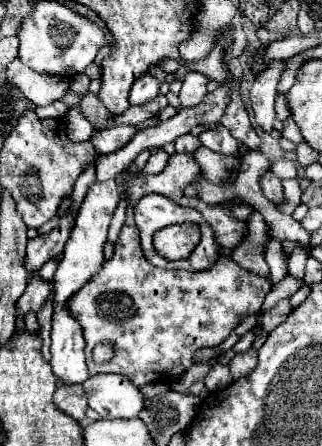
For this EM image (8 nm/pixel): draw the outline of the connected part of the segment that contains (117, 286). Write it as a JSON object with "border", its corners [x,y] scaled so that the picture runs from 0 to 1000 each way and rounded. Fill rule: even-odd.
{"border":[[[547,341],[522,354],[522,368],[497,390],[447,395],[441,386],[404,386],[379,408],[398,466],[373,534],[354,547],[354,574],[329,583],[311,610],[292,614],[211,677],[217,700],[255,726],[267,762],[267,816],[286,839],[385,839],[422,865],[447,865],[460,857],[540,861],[602,816],[615,785],[689,771],[758,713],[807,700],[826,659],[845,650],[839,619],[758,605],[720,583],[720,561],[764,525],[764,498],[733,493],[720,475],[758,453],[745,444],[720,444],[696,457],[658,462],[634,457],[621,444],[578,444],[571,422],[602,417],[621,404],[634,404],[634,390],[609,359]],[[460,430],[491,430],[565,462],[596,462],[627,475],[634,493],[658,507],[665,529],[677,529],[683,570],[658,601],[615,610],[497,605],[447,578],[410,471],[435,439]],[[323,762],[354,771],[354,798],[329,816],[298,816],[286,785]]]}

